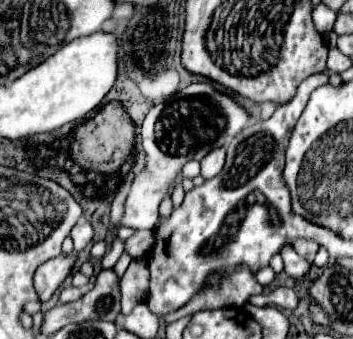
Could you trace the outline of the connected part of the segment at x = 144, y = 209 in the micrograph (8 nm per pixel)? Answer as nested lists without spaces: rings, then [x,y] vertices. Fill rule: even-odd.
[[[210,81],[190,83],[170,99],[154,105],[140,129],[146,167],[132,181],[122,225],[134,229],[154,229],[158,221],[158,205],[176,185],[182,167],[188,161],[202,161],[212,149],[228,145],[234,135],[238,135],[250,123],[252,115],[238,105],[232,95],[216,89]]]

